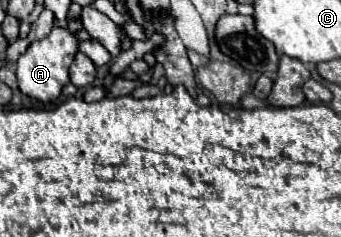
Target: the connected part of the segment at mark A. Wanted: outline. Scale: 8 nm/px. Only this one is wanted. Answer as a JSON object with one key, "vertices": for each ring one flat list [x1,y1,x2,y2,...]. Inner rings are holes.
{"vertices":[[67,18,67,26,59,28,53,26,53,30,41,38,29,44,27,52,19,56,17,60,17,80,19,80,19,90,31,98,37,98,41,102,55,100,61,94,61,88,69,82,69,66,79,52,79,40,77,32,81,30,81,18,71,20]]}

